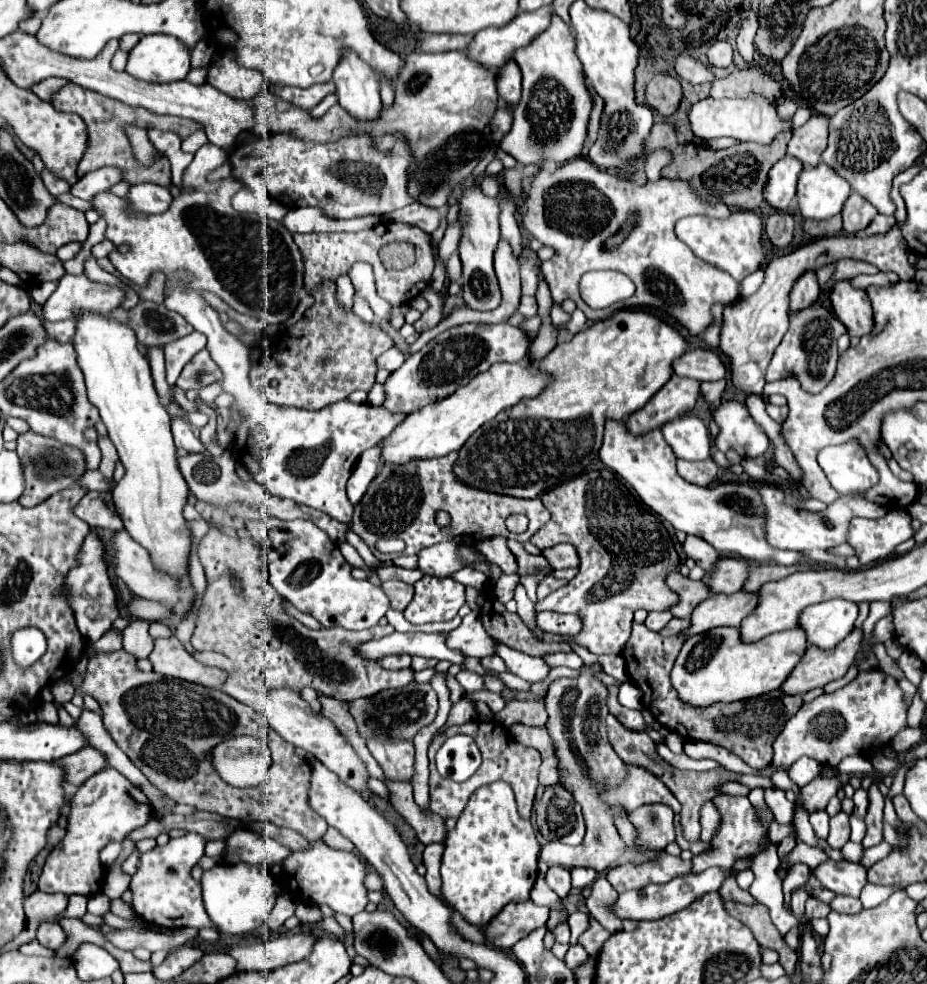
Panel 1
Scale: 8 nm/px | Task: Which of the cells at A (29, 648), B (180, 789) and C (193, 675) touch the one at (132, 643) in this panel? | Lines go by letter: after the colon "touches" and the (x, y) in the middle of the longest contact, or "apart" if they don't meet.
A: apart
B: touches (129, 653)
C: touches (153, 648)

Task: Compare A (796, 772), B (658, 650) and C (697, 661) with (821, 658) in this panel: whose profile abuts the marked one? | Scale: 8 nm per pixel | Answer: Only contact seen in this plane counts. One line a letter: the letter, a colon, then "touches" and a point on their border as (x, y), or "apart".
A: apart
B: touches (789, 693)
C: touches (793, 668)

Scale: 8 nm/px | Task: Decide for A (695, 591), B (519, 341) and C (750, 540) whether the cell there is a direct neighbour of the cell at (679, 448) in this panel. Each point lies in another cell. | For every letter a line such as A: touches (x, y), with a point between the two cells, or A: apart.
A: apart
B: apart
C: touches (668, 444)

